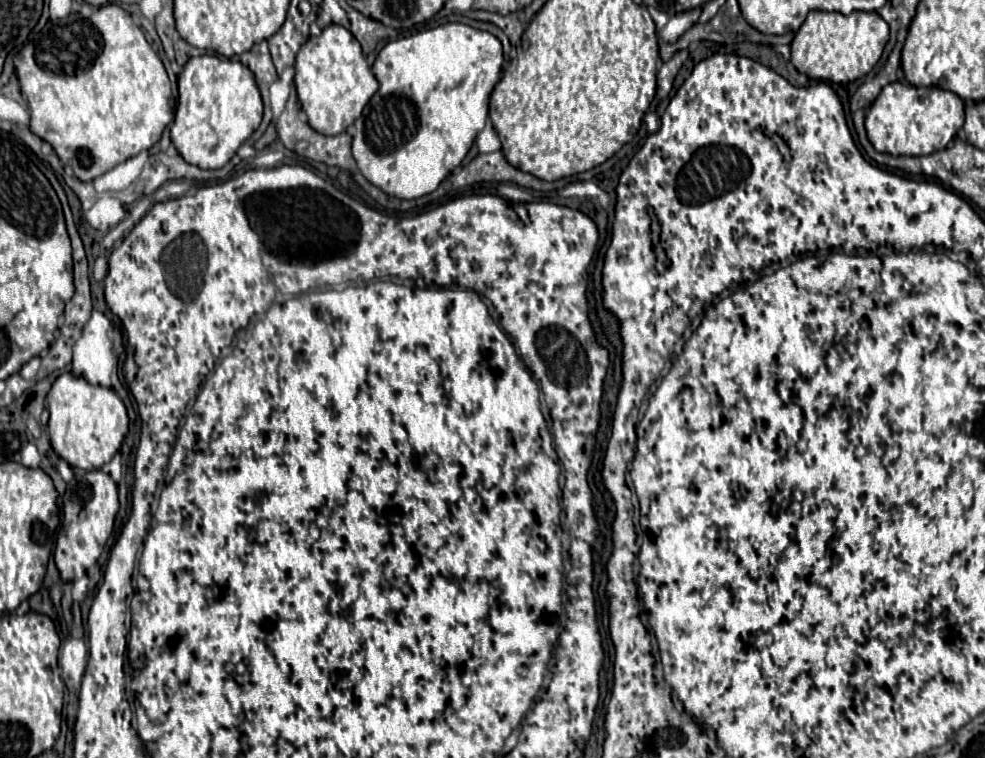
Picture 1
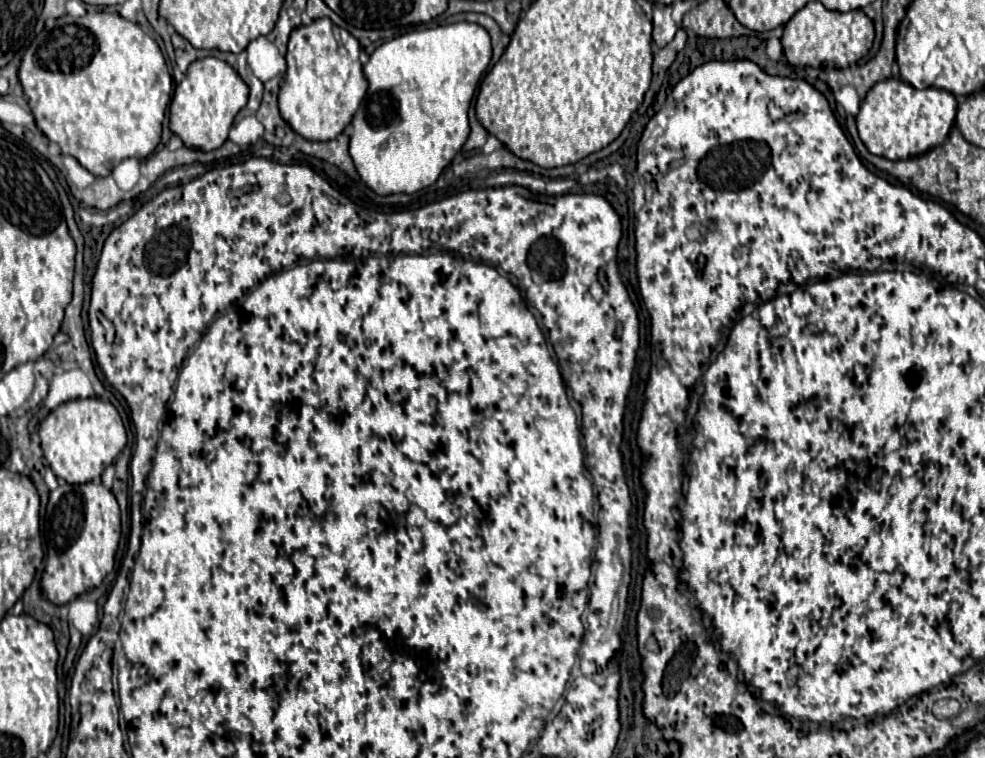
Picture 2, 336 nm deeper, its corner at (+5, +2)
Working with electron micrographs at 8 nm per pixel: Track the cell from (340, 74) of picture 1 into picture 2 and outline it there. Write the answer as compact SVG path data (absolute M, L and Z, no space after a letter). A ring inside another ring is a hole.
M318 18L310 26L298 26L288 40L288 70L280 84L280 114L296 134L306 140L326 142L336 138L358 110L368 82L358 60L360 44L330 18Z

